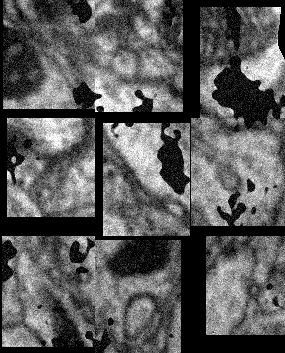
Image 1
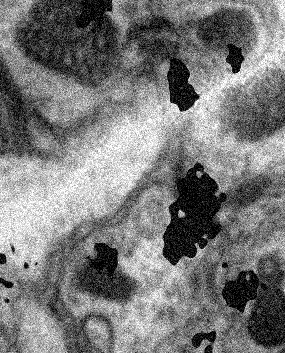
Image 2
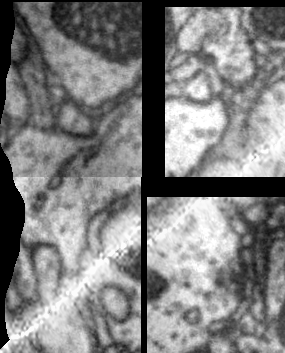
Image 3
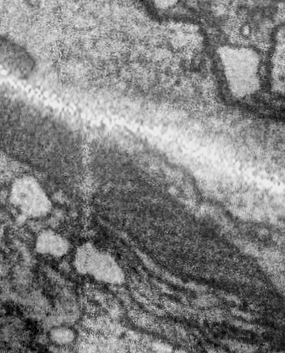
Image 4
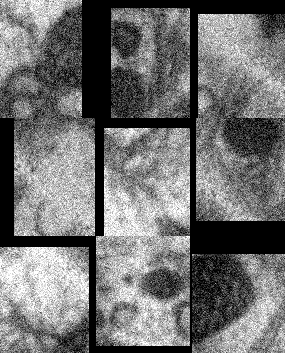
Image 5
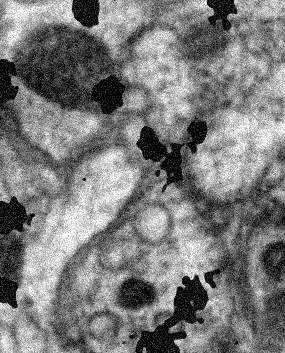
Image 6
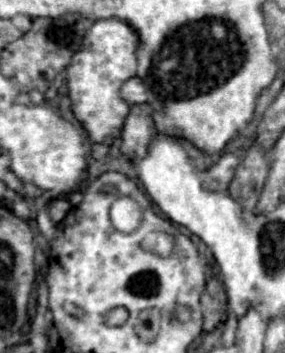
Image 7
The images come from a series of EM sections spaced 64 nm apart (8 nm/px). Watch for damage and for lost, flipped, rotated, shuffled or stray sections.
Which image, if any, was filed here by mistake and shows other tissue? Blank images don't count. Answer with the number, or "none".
4

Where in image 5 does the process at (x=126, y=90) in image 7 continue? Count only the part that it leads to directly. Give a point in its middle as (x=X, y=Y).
(x=27, y=83)

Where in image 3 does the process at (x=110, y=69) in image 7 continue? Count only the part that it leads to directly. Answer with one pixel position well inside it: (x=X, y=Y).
(x=215, y=33)

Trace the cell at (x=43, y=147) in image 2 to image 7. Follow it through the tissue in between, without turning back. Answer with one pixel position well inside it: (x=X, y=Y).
(x=218, y=179)

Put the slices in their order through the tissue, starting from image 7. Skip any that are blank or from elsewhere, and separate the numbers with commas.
7, 6, 5, 3, 2, 1

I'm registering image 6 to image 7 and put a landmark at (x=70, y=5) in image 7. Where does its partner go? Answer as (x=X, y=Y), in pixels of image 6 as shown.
(x=198, y=11)

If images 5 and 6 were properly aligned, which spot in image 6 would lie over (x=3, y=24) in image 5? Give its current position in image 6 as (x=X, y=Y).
(x=148, y=39)

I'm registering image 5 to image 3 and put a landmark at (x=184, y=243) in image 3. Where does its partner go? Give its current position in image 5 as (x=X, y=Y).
(x=129, y=241)

